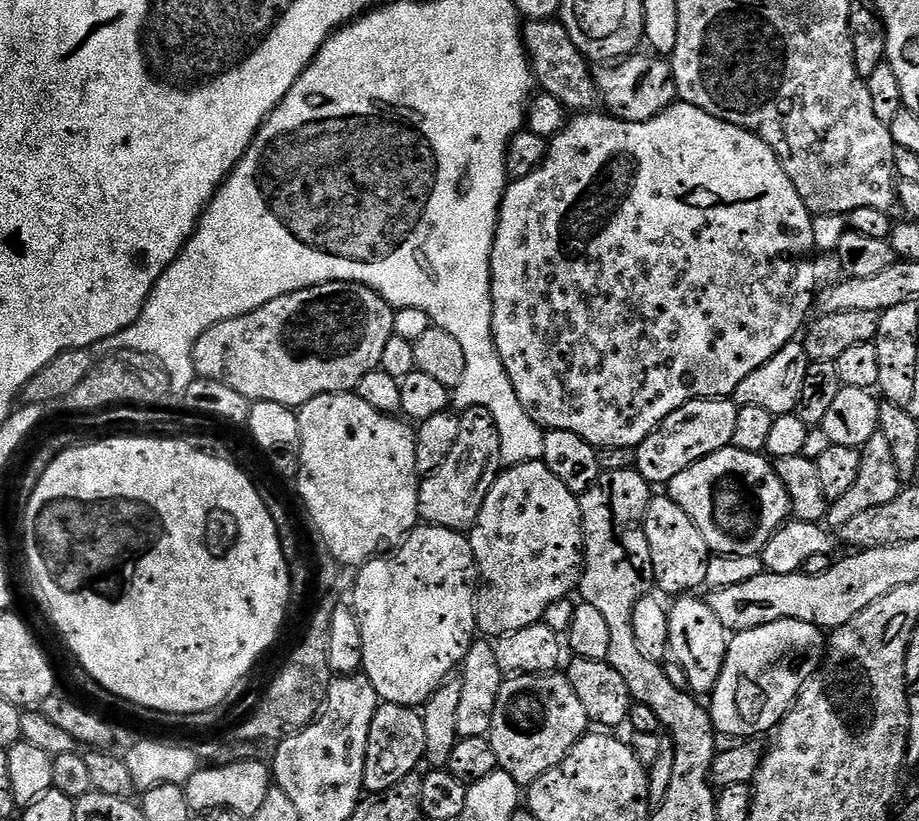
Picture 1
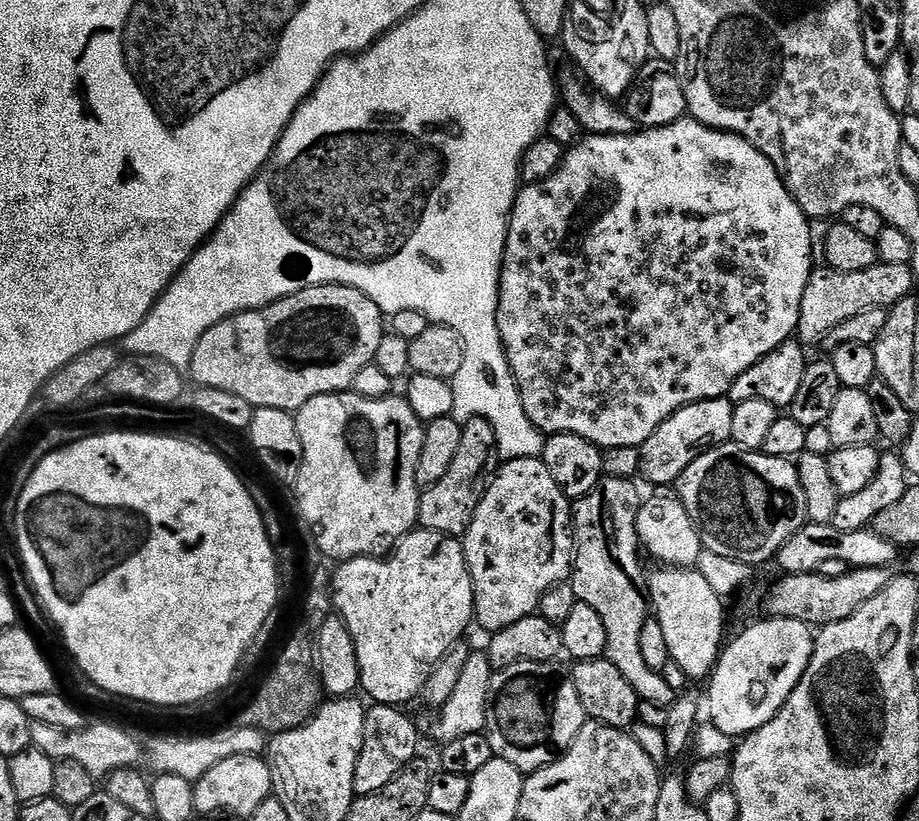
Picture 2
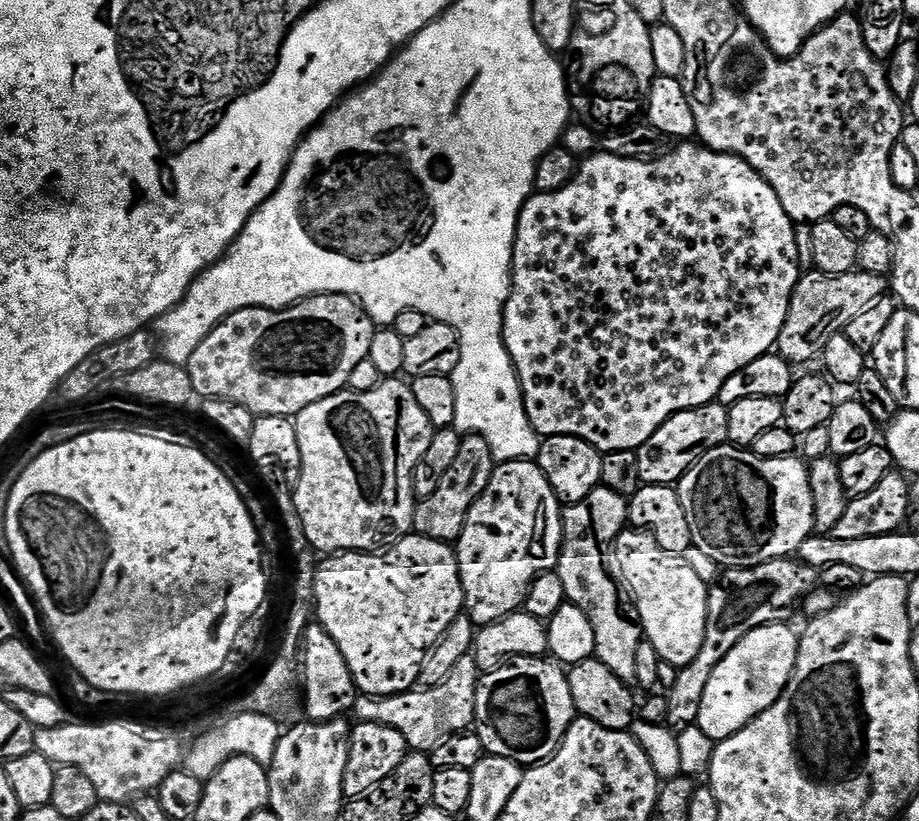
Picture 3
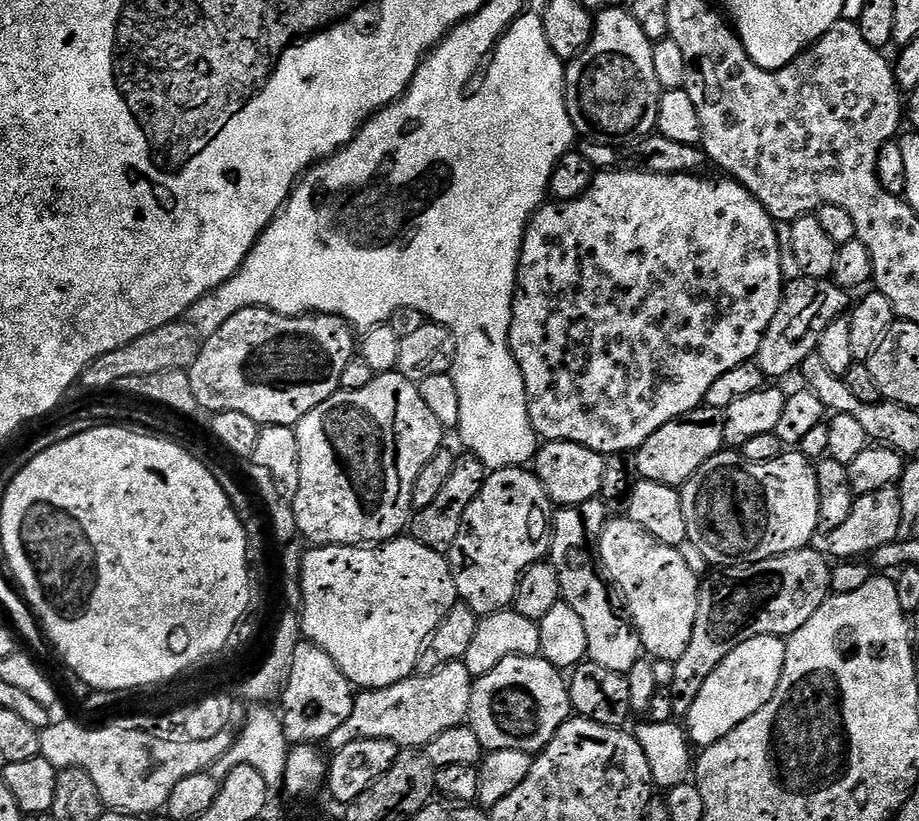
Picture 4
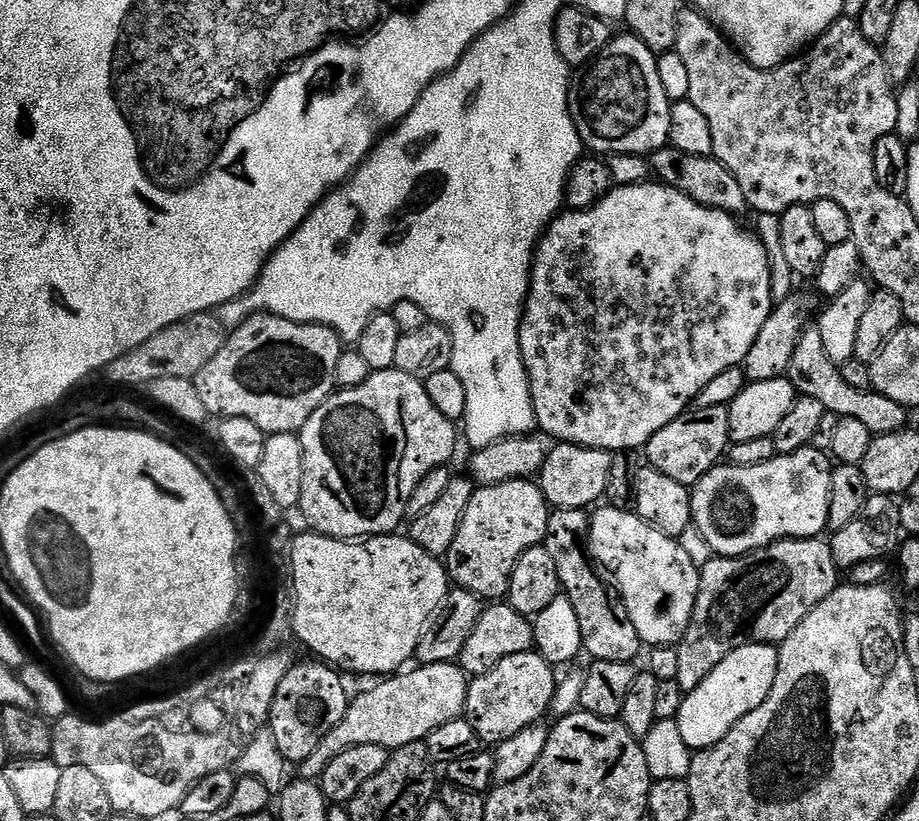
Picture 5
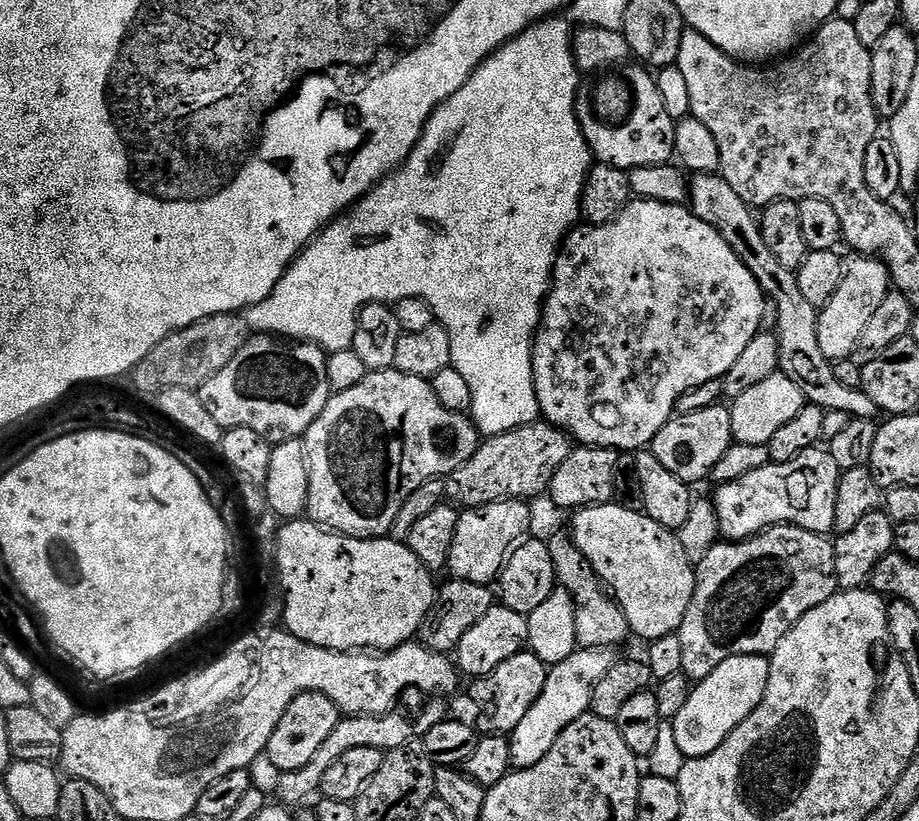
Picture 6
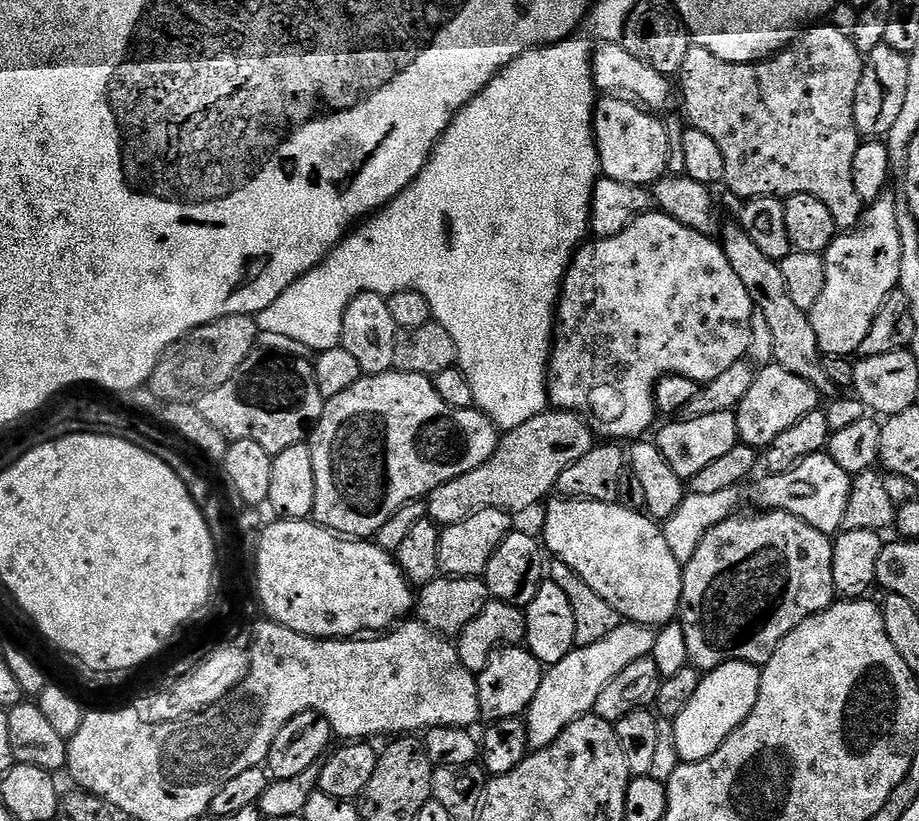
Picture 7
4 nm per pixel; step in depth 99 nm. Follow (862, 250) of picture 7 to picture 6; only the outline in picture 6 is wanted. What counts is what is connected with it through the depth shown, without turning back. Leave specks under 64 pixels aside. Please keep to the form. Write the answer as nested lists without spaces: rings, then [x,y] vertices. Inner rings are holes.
[[[853,255],[844,265],[842,282],[838,282],[838,290],[834,290],[834,298],[819,309],[818,346],[822,354],[833,362],[847,360],[862,338],[862,330],[870,323],[870,317],[876,313],[882,298],[890,290],[888,268],[883,259],[875,256]]]

